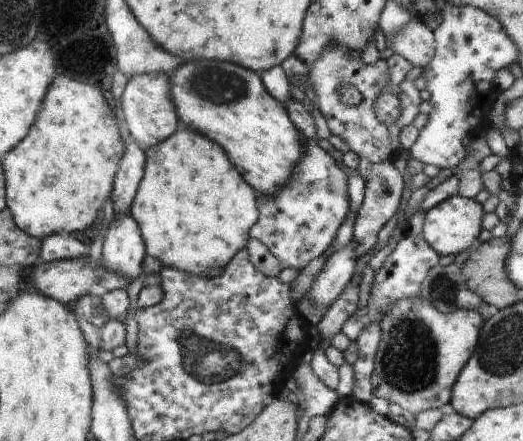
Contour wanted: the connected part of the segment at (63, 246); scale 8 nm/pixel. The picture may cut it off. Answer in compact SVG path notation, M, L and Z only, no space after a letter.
M64 233L45 237L41 242L39 261L81 259L89 256L89 245Z

